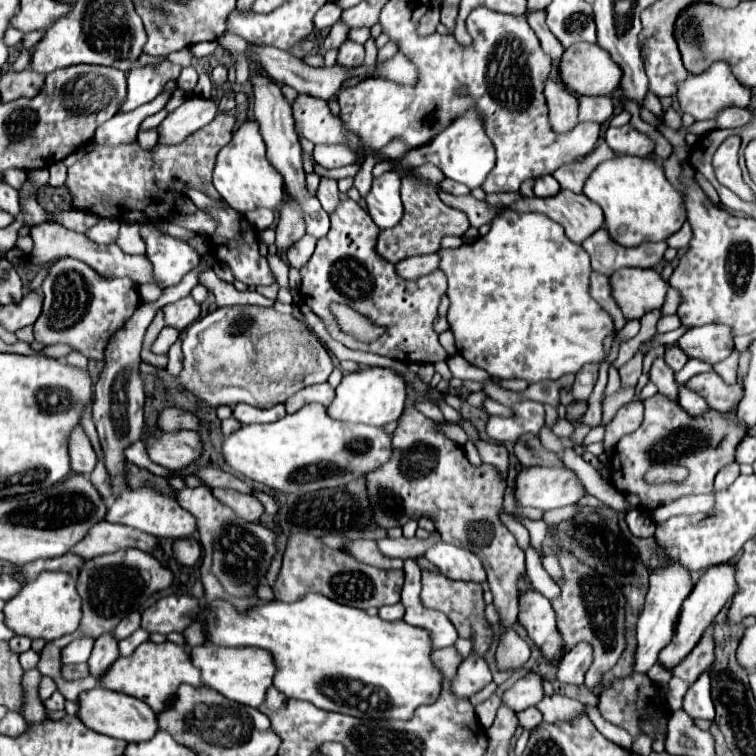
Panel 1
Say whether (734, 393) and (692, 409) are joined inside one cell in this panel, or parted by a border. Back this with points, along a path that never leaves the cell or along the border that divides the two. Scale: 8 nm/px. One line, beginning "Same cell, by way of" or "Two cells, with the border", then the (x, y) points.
Two cells, with the border (684, 384), (684, 386), (689, 387), (691, 391), (697, 392), (699, 395), (701, 395), (701, 397), (705, 399), (705, 401), (709, 404), (710, 408)

